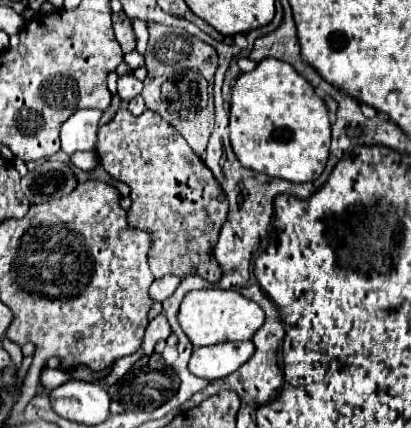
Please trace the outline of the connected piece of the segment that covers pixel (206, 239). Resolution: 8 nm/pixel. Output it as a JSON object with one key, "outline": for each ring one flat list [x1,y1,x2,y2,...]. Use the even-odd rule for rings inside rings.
{"outline":[[120,108,116,116,98,130,96,156,112,178,126,182,132,190,128,226,150,234,152,242,148,250,148,264,154,278,162,278,166,274,176,274,180,278,198,274,208,282,218,282,220,270,214,262,212,248,228,214,228,198,206,164,192,152,188,142,168,122,164,122,160,114,146,110,142,116,132,116,126,108]]}

